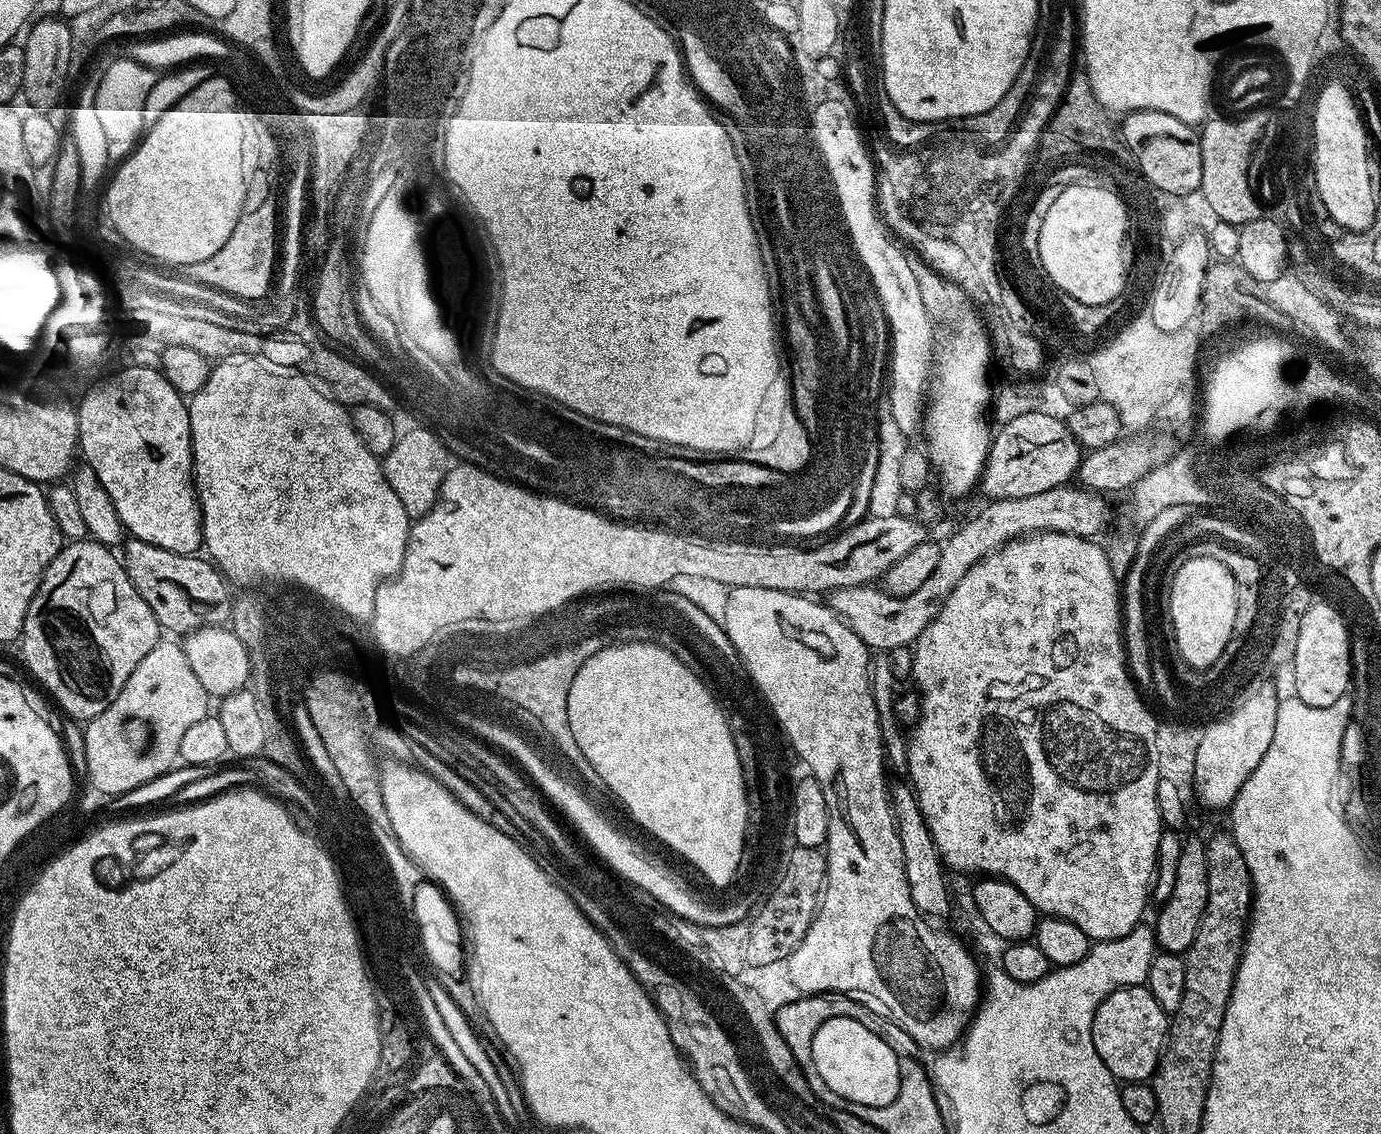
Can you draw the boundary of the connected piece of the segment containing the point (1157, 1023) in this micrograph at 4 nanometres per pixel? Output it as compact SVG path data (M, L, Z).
M1143 983L1132 984L1129 988L1117 986L1113 992L1098 1006L1094 1014L1094 1026L1092 1037L1094 1038L1094 1050L1102 1062L1106 1062L1106 1070L1115 1076L1120 1082L1148 1082L1156 1072L1160 1061L1160 1053L1164 1051L1164 1045L1168 1038L1168 1025L1170 1023L1169 1013L1154 1002L1154 994Z

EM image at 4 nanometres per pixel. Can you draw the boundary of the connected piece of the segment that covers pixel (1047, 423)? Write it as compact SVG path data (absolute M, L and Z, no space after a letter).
M1033 410L1030 414L1022 414L1022 418L1014 418L1014 422L999 425L998 431L993 435L992 443L988 449L988 460L980 474L978 492L984 495L985 501L1001 500L1002 498L1026 498L1029 494L1042 494L1042 490L1057 488L1069 483L1077 475L1082 449L1080 444L1070 434L1067 423L1048 412Z

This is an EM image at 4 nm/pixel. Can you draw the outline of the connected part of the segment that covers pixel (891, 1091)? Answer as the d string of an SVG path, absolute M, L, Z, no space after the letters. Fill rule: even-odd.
M832 1020L832 1024L820 1028L820 1036L816 1036L814 1043L814 1066L824 1072L824 1080L828 1080L836 1092L844 1092L844 1096L852 1096L852 1100L861 1100L862 1106L888 1106L897 1098L902 1060L896 1057L899 1056L897 1049L885 1040L876 1040L872 1032L864 1032L864 1028L852 1024L852 1020Z

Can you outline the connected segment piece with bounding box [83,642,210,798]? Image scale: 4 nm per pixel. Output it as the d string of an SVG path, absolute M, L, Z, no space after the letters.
M179 643L156 644L154 650L150 650L150 654L146 654L138 666L134 666L134 674L130 674L130 678L126 678L126 686L118 690L118 698L114 698L114 702L110 702L102 714L83 725L84 764L88 767L88 784L101 791L104 797L113 798L171 771L180 755L186 730L190 730L194 722L202 722L202 718L209 715L208 703L208 691L202 682L198 682L194 670L190 670L190 662L186 662L183 647Z

